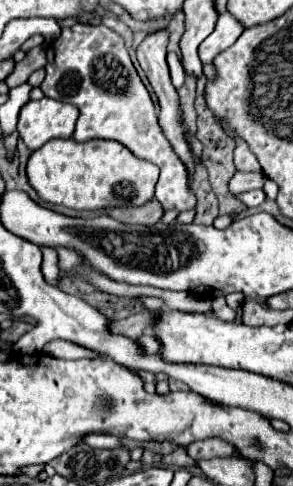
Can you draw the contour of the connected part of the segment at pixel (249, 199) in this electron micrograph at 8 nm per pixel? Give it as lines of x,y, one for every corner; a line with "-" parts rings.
254,189
254,191
246,191
246,193
236,195
236,199
240,199
246,207
258,207
266,199
266,195
262,189

